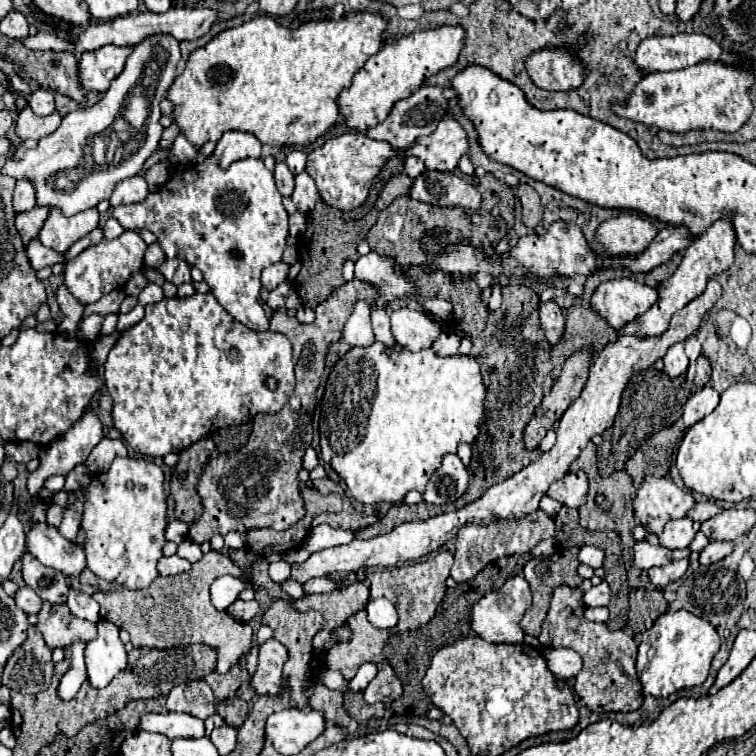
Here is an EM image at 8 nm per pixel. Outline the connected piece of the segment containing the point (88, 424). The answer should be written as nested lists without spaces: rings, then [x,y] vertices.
[[[94,398],[94,402],[92,402],[92,408],[66,432],[66,438],[62,438],[62,442],[54,442],[54,446],[44,446],[42,450],[40,450],[40,466],[38,466],[38,470],[34,470],[32,474],[30,474],[30,478],[28,478],[28,492],[32,494],[32,496],[36,496],[38,492],[40,492],[40,488],[44,486],[44,482],[50,478],[50,476],[58,476],[58,474],[62,474],[62,476],[66,476],[76,464],[84,464],[86,462],[86,458],[90,456],[90,452],[92,452],[92,448],[104,438],[104,434],[102,434],[102,424],[98,422],[98,418],[96,418],[96,414],[94,414],[94,408],[96,408],[96,398]]]

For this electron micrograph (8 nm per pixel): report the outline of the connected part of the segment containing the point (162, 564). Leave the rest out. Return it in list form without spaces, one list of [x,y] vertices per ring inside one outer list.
[[[162,556],[158,560],[158,572],[162,576],[176,576],[180,572],[188,572],[190,570],[190,562],[180,558],[180,556]]]

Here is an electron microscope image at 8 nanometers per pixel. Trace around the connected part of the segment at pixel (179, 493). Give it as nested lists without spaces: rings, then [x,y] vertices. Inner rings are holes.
[[[210,436],[200,438],[178,454],[178,464],[174,466],[170,480],[170,496],[174,500],[174,516],[188,524],[194,522],[198,514],[202,514],[202,506],[196,494],[196,482],[198,474],[202,472],[202,464],[212,456],[214,440]]]

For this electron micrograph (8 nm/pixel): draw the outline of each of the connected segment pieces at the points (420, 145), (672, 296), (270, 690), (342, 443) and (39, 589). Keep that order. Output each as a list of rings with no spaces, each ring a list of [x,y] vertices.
[[[444,118],[438,124],[438,130],[434,130],[434,134],[422,138],[422,142],[416,142],[410,150],[398,154],[414,154],[426,164],[428,170],[454,172],[468,148],[468,134],[462,124],[454,118]]]
[[[722,218],[722,220],[714,222],[702,236],[698,236],[686,248],[684,258],[682,258],[680,266],[676,268],[676,272],[666,282],[662,282],[662,286],[658,286],[660,300],[646,314],[642,314],[642,318],[638,318],[638,322],[630,322],[630,326],[624,326],[620,330],[620,334],[660,336],[668,328],[670,318],[678,310],[682,310],[690,300],[698,298],[706,290],[706,282],[710,278],[716,278],[718,274],[722,274],[724,270],[728,270],[734,264],[734,244],[736,244],[736,232],[734,232],[732,220],[730,218]]]
[[[270,638],[258,648],[258,668],[252,676],[252,686],[256,694],[278,694],[280,692],[280,678],[282,678],[282,664],[288,658],[286,648]]]
[[[374,342],[366,348],[362,346],[354,346],[350,348],[330,370],[330,376],[326,380],[324,386],[324,398],[322,398],[322,416],[320,416],[320,448],[322,448],[322,460],[326,464],[332,466],[332,470],[340,476],[340,480],[346,484],[346,488],[350,490],[352,498],[364,506],[370,504],[378,504],[378,502],[390,502],[390,504],[400,504],[400,500],[410,492],[410,490],[418,490],[424,492],[426,484],[430,482],[432,474],[440,468],[442,464],[442,456],[446,454],[456,454],[458,444],[466,442],[466,444],[474,444],[480,438],[482,432],[482,424],[486,424],[488,418],[488,408],[484,406],[488,388],[484,384],[482,378],[482,370],[480,370],[480,356],[466,356],[466,354],[452,354],[452,356],[440,356],[436,354],[432,348],[420,350],[420,352],[410,352],[406,348],[402,348],[400,344],[394,346],[386,346],[382,342]]]
[[[32,554],[22,556],[22,576],[24,582],[36,590],[36,594],[52,604],[62,604],[68,598],[68,582],[66,576],[54,568],[44,566]]]

